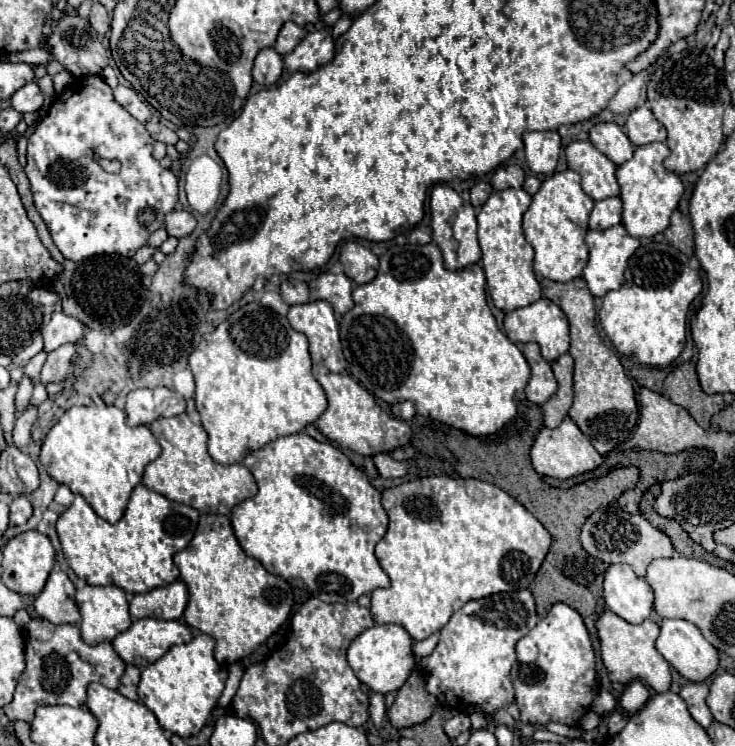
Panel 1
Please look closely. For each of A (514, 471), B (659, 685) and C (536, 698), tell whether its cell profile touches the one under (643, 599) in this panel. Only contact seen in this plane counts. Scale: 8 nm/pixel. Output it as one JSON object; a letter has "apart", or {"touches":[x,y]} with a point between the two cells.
{"A":{"touches":[601,588]},"B":{"touches":[624,618]},"C":"apart"}

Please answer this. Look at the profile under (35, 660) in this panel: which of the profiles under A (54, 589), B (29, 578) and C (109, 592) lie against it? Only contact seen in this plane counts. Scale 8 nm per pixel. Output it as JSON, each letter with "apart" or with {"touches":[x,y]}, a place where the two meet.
{"A":{"touches":[57,624]},"B":"apart","C":{"touches":[86,641]}}

